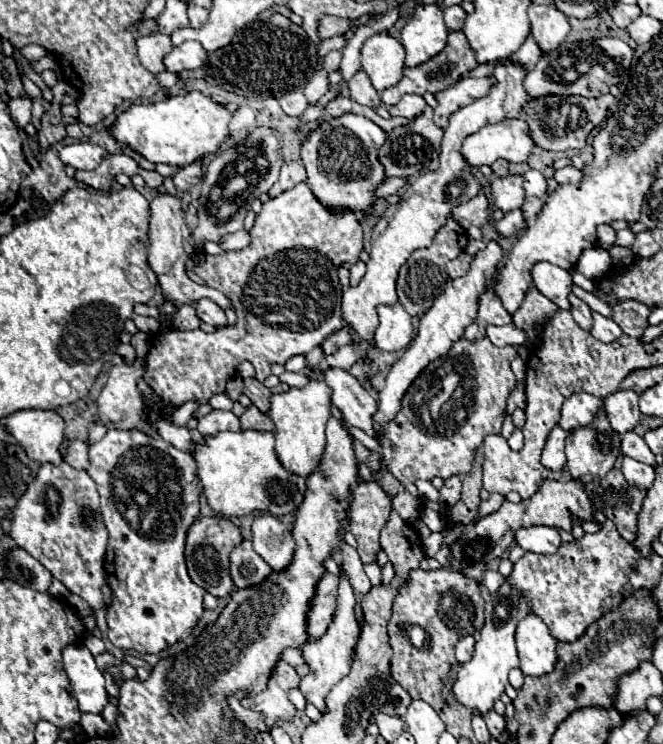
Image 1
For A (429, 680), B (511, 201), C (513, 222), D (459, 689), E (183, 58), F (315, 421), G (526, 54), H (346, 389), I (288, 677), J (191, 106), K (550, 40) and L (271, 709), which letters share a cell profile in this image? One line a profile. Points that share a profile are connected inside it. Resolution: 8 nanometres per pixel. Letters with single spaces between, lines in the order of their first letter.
A
B
C
D
E
F
G
H
I L
J
K

